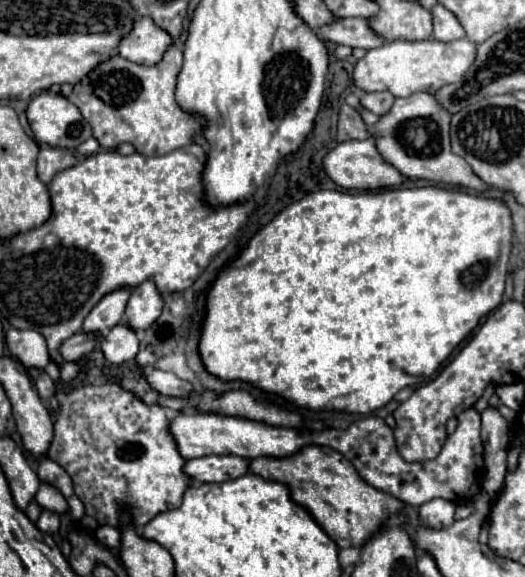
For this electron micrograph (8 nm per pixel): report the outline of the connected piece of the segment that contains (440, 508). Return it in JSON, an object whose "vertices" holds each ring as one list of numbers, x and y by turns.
{"vertices":[[434,498,418,508,422,522,430,528,448,528,454,524,454,502,446,502,444,498]]}

